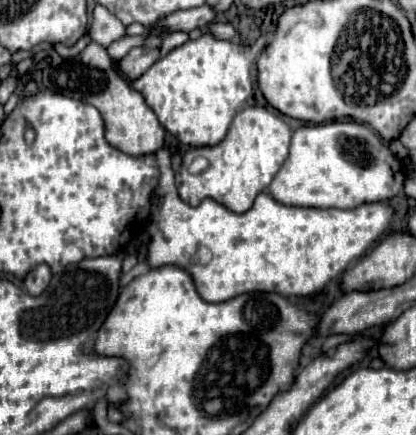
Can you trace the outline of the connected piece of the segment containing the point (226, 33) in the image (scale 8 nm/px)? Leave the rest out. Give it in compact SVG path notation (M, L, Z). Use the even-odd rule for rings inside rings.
M210 23L206 31L216 39L232 39L234 37L234 27L228 23Z

